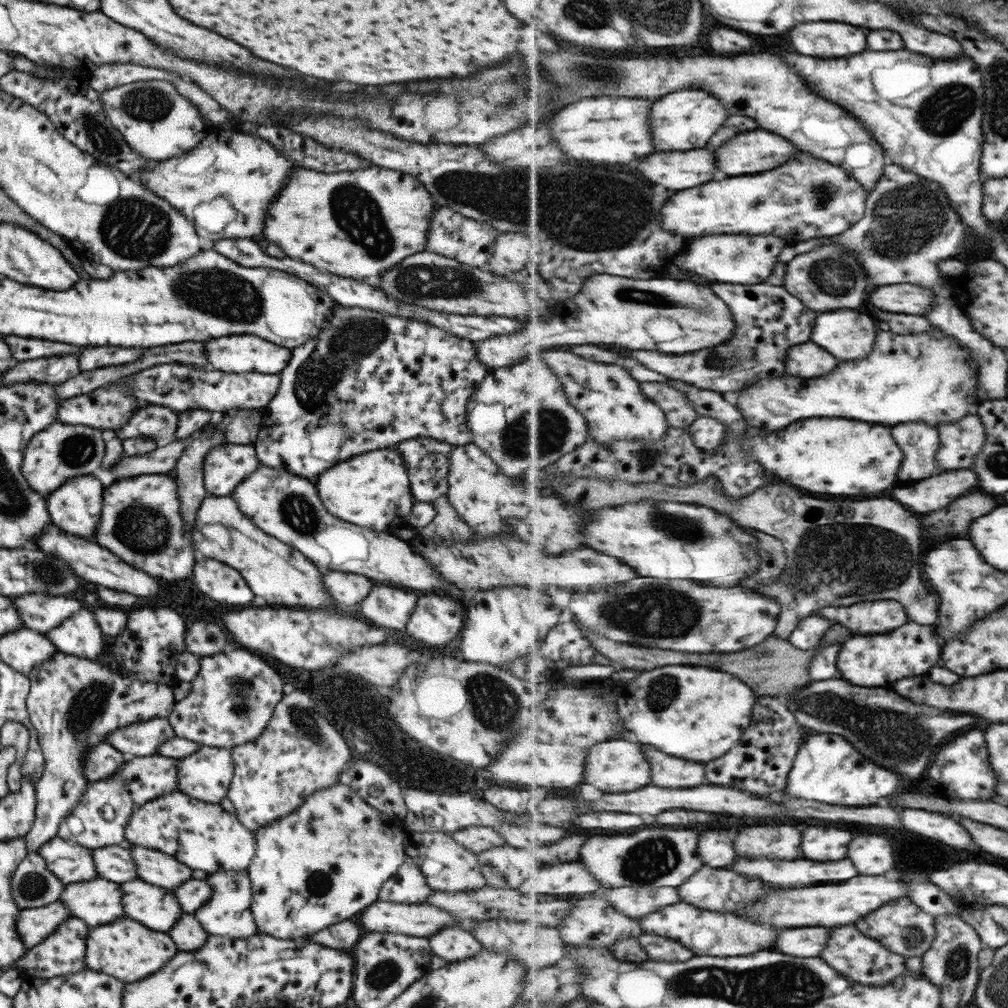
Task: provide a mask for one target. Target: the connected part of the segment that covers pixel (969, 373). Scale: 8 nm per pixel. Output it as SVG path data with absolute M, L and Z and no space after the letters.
M939 327L925 332L925 334L911 334L901 336L893 332L879 332L877 344L873 354L867 360L849 360L841 362L829 376L823 378L795 378L795 376L781 376L771 380L761 380L745 390L739 392L736 407L744 414L751 426L769 426L771 432L787 428L793 422L805 418L819 418L819 416L841 416L851 420L865 420L865 422L879 422L879 424L893 425L901 423L923 421L932 427L939 423L956 423L967 414L973 414L983 404L978 396L978 368L970 352L963 348L959 341L949 336Z

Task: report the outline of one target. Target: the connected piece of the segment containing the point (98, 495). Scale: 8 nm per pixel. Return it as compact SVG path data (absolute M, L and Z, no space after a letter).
M92 474L74 476L72 479L66 480L45 498L50 522L53 522L63 532L91 540L100 517L102 492L101 483Z

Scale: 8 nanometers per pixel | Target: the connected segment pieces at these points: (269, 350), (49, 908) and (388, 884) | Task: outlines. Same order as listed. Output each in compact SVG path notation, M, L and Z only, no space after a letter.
M229 335L204 341L205 358L212 370L225 373L278 374L289 362L291 349L281 348L255 335Z
M60 900L39 908L20 909L15 921L16 933L25 948L31 948L69 916L68 908Z
M404 855L404 861L397 868L395 874L381 885L376 900L397 904L419 904L423 903L432 892L433 890L425 884L425 879L415 863L407 855Z

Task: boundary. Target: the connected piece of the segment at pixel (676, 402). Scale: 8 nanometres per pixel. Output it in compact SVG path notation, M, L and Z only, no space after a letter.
M642 382L640 384L645 396L656 402L665 412L668 424L675 429L686 430L700 414L693 408L684 392L666 382Z

